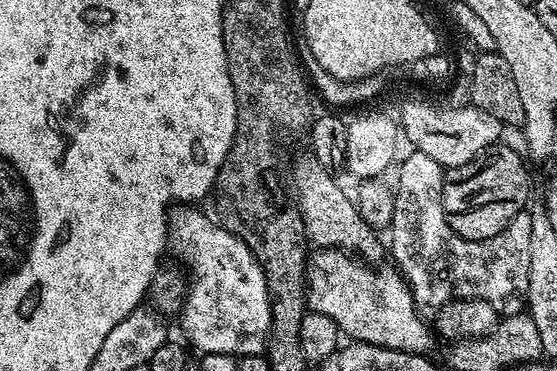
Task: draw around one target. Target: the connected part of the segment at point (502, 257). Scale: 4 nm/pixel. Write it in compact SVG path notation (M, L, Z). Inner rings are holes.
M417 149L410 151L411 155L400 161L399 179L393 182L395 189L395 215L391 218L389 233L391 233L391 246L389 242L389 254L395 257L394 265L398 267L404 278L407 279L407 284L411 288L411 295L415 297L415 305L419 307L420 311L428 312L427 310L439 310L446 304L450 298L459 297L459 300L478 300L480 302L487 302L489 305L495 307L499 312L515 312L524 305L524 295L529 288L529 240L531 239L531 216L530 213L524 212L515 217L513 223L513 231L515 230L515 238L507 238L508 236L500 236L497 238L490 238L489 240L465 240L457 232L453 232L453 228L447 222L447 217L443 211L443 176L445 167L437 164L437 160L433 160L433 156L425 156L425 152Z

